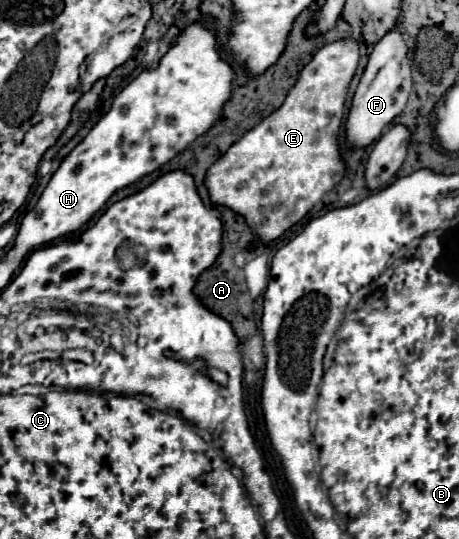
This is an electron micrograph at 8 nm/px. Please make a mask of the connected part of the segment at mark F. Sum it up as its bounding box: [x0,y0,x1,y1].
[346,20,412,150]

